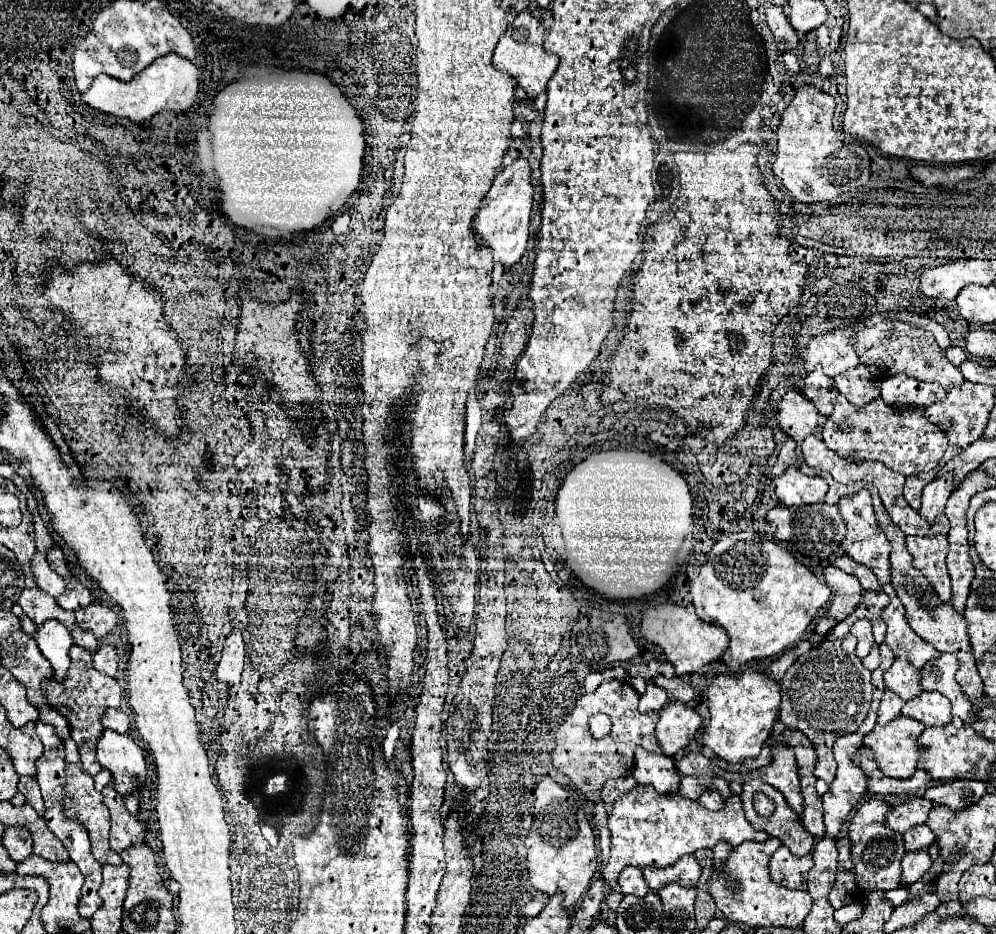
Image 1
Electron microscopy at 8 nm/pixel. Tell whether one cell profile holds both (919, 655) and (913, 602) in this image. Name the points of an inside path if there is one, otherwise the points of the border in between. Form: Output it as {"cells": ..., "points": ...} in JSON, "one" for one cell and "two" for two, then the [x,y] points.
{"cells":"two","points":[[890,582],[901,603],[904,605],[905,617],[910,628],[920,638],[932,644],[941,653]]}

